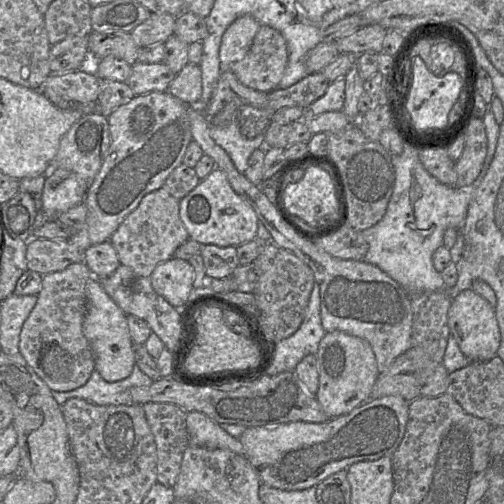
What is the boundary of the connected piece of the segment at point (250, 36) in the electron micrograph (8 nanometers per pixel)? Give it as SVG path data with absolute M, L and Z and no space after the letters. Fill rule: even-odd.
M250 15L240 16L228 26L219 49L222 71L245 57L260 26Z

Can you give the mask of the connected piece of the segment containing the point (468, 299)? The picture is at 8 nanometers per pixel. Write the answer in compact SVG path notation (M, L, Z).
M472 289L464 290L452 299L448 310L448 327L462 353L471 361L487 361L496 356L501 334L495 308Z

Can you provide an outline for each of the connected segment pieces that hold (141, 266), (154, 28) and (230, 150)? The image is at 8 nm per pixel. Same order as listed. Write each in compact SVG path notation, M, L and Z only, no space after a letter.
M163 185L142 198L137 208L125 217L109 241L117 252L120 264L130 267L140 276L149 277L158 264L170 259L175 250L189 238L179 216L179 200Z
M159 10L151 12L149 18L136 26L131 34L140 46L165 43L174 34L175 18Z
M236 120L224 127L210 125L209 135L213 141L223 148L240 173L244 173L247 162L254 150L265 148L264 133L255 138L245 138L239 130Z

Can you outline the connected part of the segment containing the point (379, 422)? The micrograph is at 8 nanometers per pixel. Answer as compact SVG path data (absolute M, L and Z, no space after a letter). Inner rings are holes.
M395 395L370 398L348 414L327 422L248 427L238 439L244 449L243 456L256 469L261 483L280 490L304 490L356 462L391 456L405 433L408 404Z

